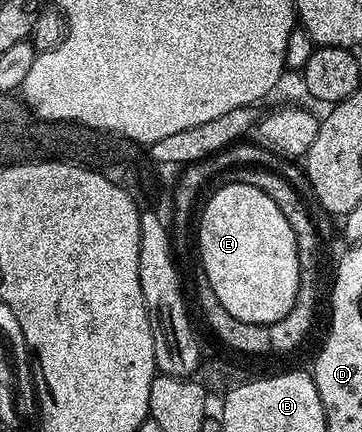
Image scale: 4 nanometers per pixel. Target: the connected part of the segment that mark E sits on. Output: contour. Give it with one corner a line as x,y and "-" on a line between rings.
235,181
232,185
221,186
208,199
207,206
203,209
203,218
199,221
199,257
203,260
203,273
207,276
204,277
205,283
209,287
213,287
213,295
217,295
221,307
225,307
225,311
229,311
229,315
233,315
233,319
241,319
245,323
257,323
258,325
271,327
274,326
274,321
281,320
283,316
286,318
290,314
299,287
299,261
297,243
294,237
295,229
296,226
283,214
282,207
265,190
258,189
255,185
246,185
243,181

